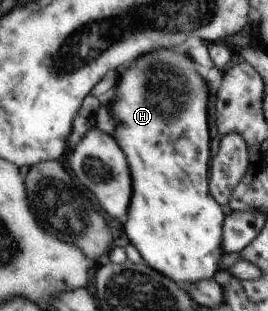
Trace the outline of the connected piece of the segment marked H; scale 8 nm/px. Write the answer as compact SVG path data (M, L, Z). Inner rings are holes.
M154 50L118 72L116 92L110 106L110 110L114 110L114 118L122 122L122 126L114 130L112 138L122 142L125 158L130 158L129 170L134 170L134 206L130 206L130 218L124 218L124 234L148 266L154 266L154 270L166 274L166 278L182 287L216 278L214 272L222 247L220 230L223 230L224 214L206 188L210 160L208 142L211 141L206 112L207 83L203 72L192 66L184 52Z

